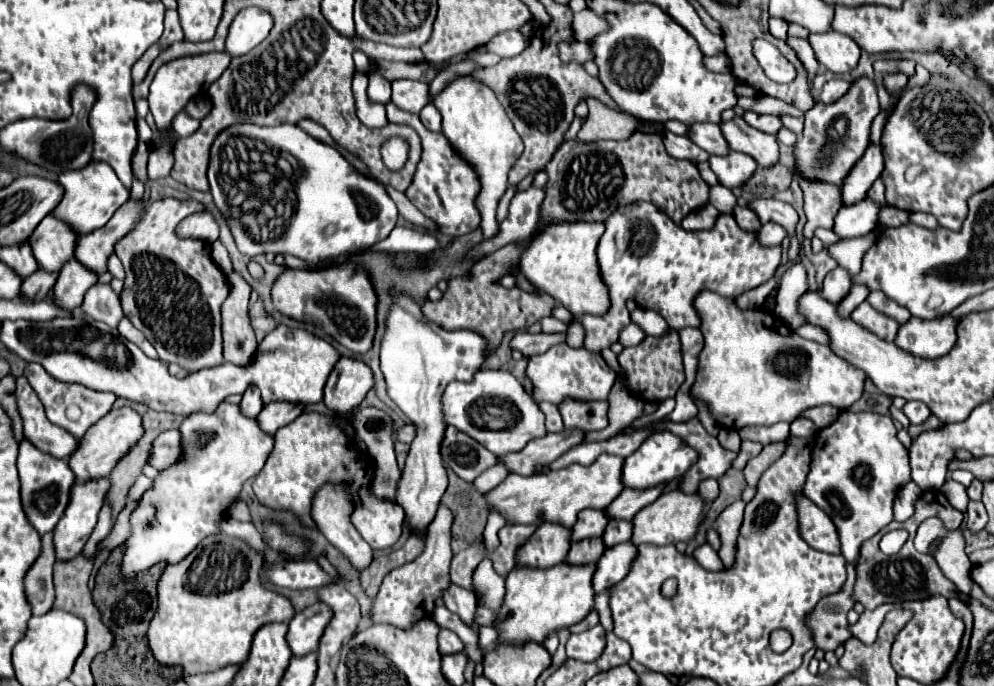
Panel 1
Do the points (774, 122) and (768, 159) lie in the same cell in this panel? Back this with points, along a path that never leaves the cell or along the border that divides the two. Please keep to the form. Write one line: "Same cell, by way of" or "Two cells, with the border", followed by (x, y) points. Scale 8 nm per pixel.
Two cells, with the border (744, 117), (744, 120), (746, 120), (746, 122), (748, 122), (748, 124), (750, 124), (750, 126), (753, 126), (756, 130), (777, 137)

